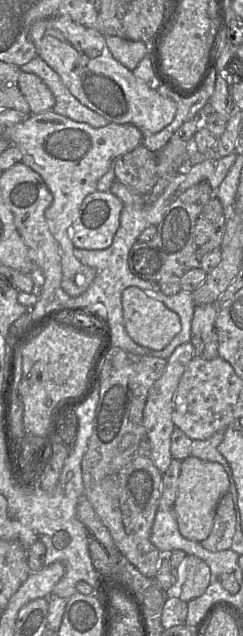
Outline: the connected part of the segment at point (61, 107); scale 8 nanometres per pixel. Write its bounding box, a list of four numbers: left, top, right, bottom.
[20,55,110,128]

